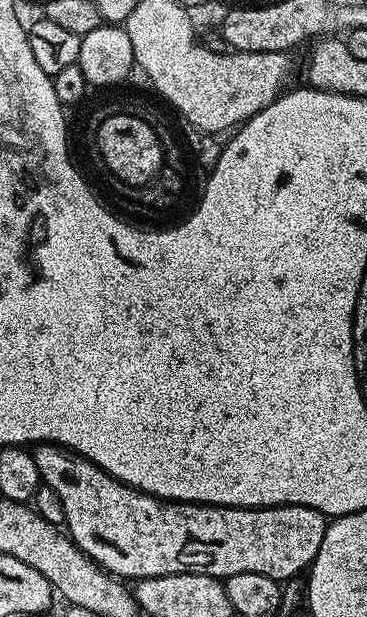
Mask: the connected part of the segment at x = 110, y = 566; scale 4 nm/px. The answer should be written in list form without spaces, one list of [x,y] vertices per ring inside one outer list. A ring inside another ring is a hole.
[[[41,444],[32,451],[35,464],[39,468],[39,476],[42,483],[50,486],[63,500],[63,512],[65,513],[65,526],[73,543],[89,558],[92,558],[98,566],[108,570],[110,574],[122,579],[140,580],[142,578],[154,578],[155,576],[171,576],[172,574],[202,574],[212,578],[227,579],[235,576],[239,572],[259,572],[259,576],[271,576],[279,583],[286,580],[293,580],[296,574],[304,575],[312,566],[315,556],[319,552],[319,544],[323,544],[325,527],[327,525],[326,515],[321,514],[315,508],[306,506],[259,506],[250,508],[247,506],[204,506],[204,504],[195,504],[194,502],[162,502],[159,498],[152,498],[149,494],[142,494],[140,490],[131,488],[119,480],[115,480],[103,468],[99,468],[91,460],[87,460],[83,455],[72,450],[66,450],[52,444]]]

